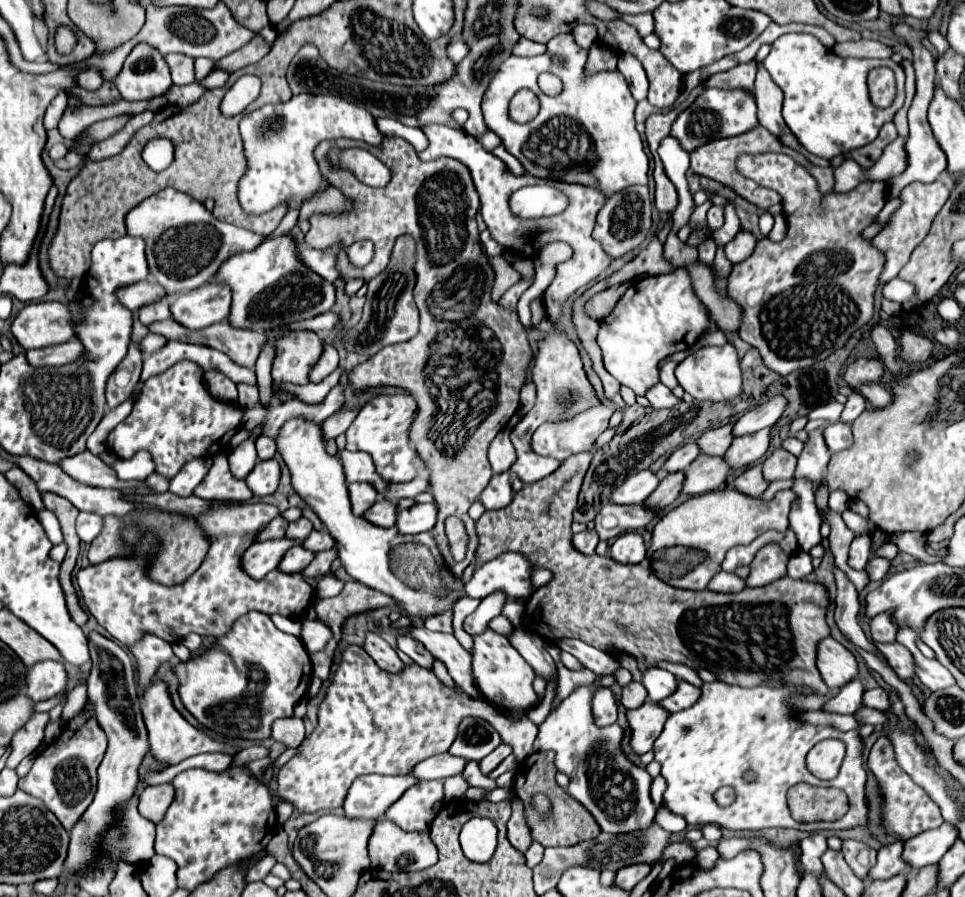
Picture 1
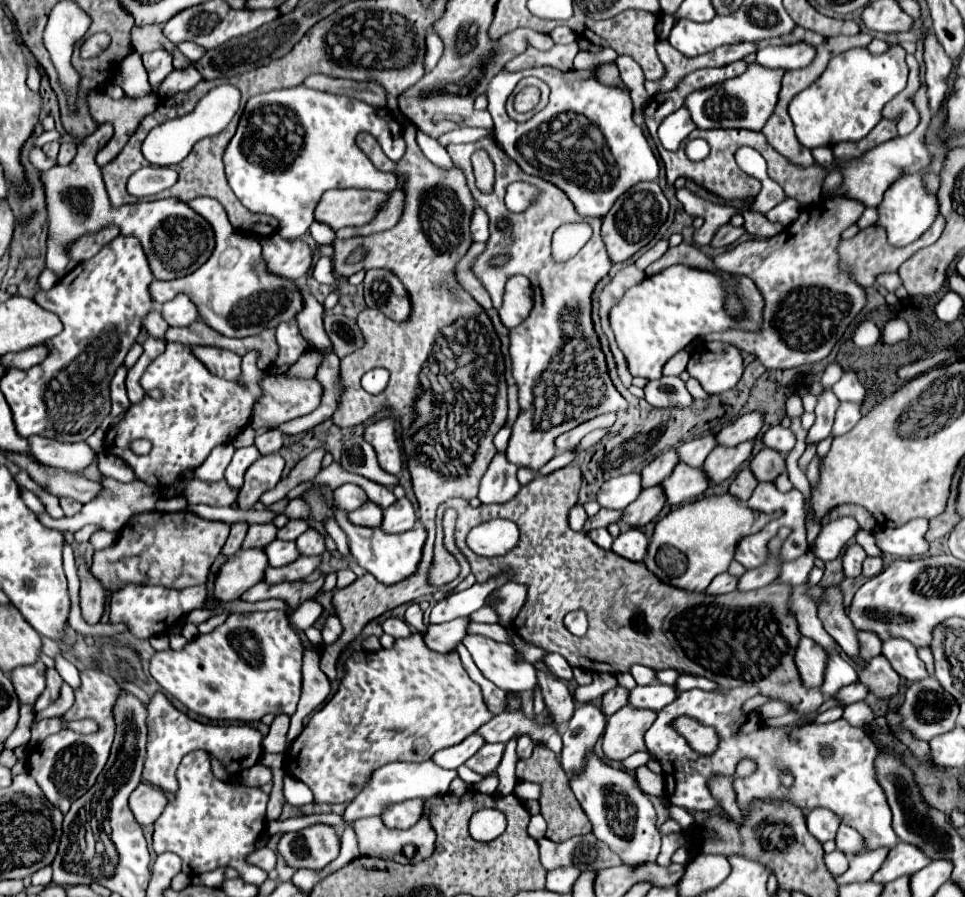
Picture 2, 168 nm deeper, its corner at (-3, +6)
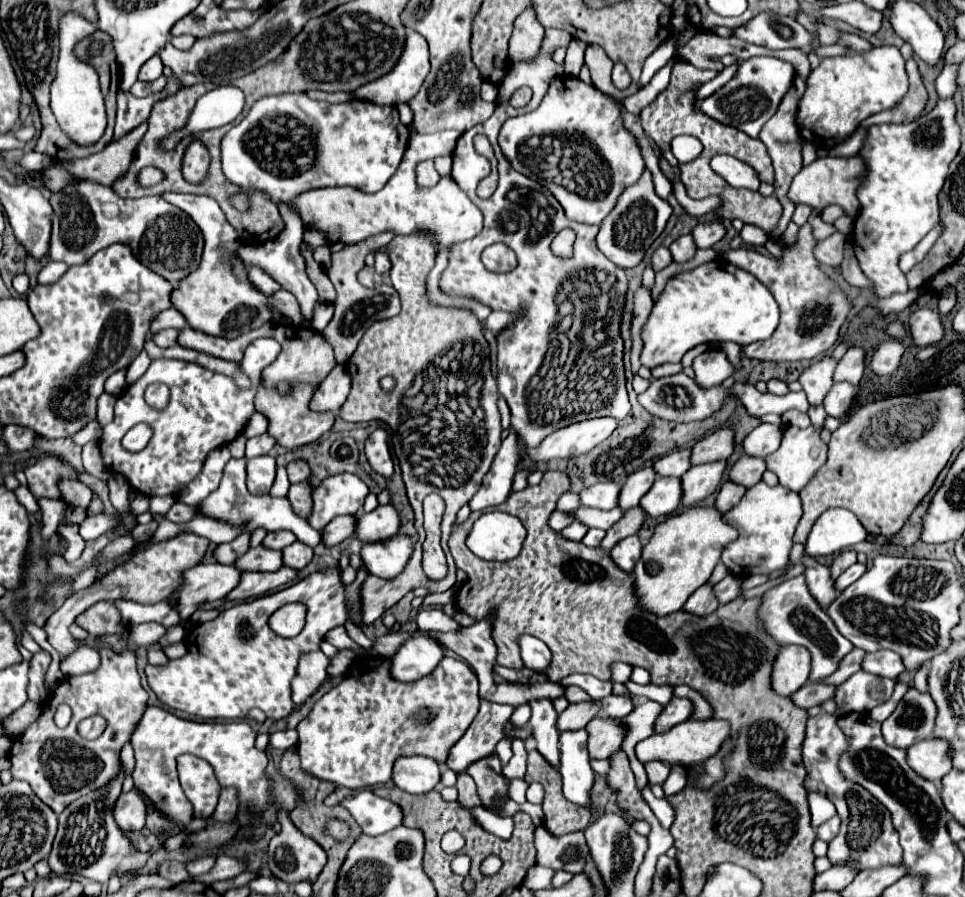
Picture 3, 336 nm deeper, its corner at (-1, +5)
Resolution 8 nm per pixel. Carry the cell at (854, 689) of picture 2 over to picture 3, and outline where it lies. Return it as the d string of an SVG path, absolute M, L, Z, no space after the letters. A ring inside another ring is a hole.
M807 682L795 694L791 694L789 700L799 708L811 708L811 706L819 706L827 698L833 698L833 694L835 694L835 686Z

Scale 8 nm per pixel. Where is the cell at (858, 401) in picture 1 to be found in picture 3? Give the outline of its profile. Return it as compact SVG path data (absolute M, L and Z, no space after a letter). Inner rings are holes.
M851 346L847 350L847 354L839 360L833 380L835 382L847 380L847 382L857 386L861 376L863 376L863 370L865 370L865 350L859 348L859 346Z

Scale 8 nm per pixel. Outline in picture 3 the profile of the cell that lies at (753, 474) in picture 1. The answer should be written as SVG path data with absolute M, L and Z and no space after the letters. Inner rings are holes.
M725 482L715 498L715 508L725 514L727 510L731 510L733 506L737 506L737 502L743 498L745 494L745 488L739 486L739 484L733 484L733 482Z

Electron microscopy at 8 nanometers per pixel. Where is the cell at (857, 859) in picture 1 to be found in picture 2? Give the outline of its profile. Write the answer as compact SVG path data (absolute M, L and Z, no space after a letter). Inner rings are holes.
M847 825L839 827L839 833L837 833L835 841L837 841L837 849L845 851L845 855L849 855L849 857L855 857L855 855L867 851L867 847L863 843L863 837L855 829L851 829Z

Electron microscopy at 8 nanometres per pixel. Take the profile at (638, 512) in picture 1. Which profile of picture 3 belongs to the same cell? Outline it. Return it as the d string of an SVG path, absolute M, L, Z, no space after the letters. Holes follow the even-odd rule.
M575 520L573 524L569 524L567 528L561 530L561 536L567 538L567 540L581 540L585 536L585 532L587 532L587 526Z

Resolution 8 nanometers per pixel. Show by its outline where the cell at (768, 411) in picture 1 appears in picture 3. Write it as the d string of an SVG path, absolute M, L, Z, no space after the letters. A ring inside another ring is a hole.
M729 428L715 430L691 448L691 466L727 460L733 452L733 432Z

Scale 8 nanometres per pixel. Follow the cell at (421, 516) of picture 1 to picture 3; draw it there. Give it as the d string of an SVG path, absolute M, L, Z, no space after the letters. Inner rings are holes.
M377 506L373 512L361 512L357 514L355 522L355 538L361 542L381 542L387 538L393 538L399 530L399 514L397 510L387 506Z

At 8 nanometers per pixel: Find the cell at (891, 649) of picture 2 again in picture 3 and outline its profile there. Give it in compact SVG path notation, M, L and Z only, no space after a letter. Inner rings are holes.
M879 650L879 652L863 656L861 670L875 674L875 676L885 676L885 678L895 680L905 670L905 666L903 666L899 654L895 654L891 650Z

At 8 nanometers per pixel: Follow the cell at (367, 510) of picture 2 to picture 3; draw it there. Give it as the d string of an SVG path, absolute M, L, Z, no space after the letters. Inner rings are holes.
M339 516L331 524L327 524L321 532L321 542L331 548L349 538L355 530L355 516Z

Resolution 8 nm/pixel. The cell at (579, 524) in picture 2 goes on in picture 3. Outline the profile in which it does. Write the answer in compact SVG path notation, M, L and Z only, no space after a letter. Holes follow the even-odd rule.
M555 510L555 512L551 514L551 518L549 518L549 526L551 526L555 532L561 532L563 526L569 526L571 522L573 522L573 516L571 516L569 512L559 512L559 510Z

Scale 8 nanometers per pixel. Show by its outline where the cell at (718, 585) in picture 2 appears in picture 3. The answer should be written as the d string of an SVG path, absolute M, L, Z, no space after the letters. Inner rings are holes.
M703 584L699 590L695 590L691 594L691 598L687 598L687 602L683 604L683 612L691 612L695 616L705 616L715 612L719 606L717 598L711 592L711 584Z

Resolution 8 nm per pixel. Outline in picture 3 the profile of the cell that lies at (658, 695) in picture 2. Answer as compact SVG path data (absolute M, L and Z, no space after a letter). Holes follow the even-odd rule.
M613 694L607 696L607 698L601 698L599 704L601 704L601 712L605 716L611 716L611 718L623 718L623 716L627 716L635 708L631 698L613 696Z

